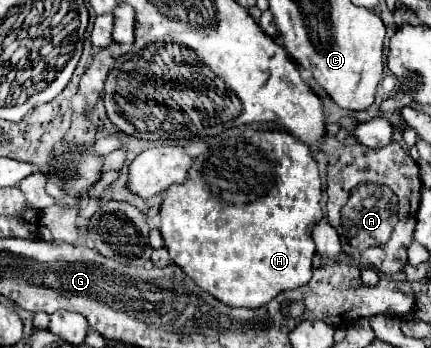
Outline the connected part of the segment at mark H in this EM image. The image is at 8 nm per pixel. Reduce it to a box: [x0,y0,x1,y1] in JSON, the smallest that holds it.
[160,130,322,308]

